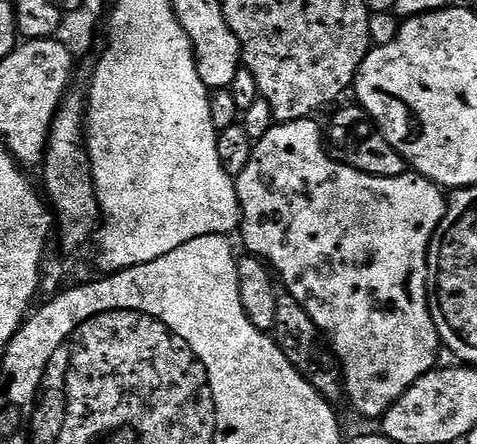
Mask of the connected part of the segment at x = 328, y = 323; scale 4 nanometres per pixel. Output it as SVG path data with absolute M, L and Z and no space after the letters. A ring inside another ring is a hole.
M313 117L301 118L295 122L279 122L273 126L263 138L253 143L253 150L247 166L236 177L238 188L238 204L242 208L242 221L240 223L240 235L242 242L247 246L253 257L262 259L267 267L280 279L281 285L294 297L308 312L308 316L319 331L330 333L330 342L334 345L334 354L342 365L342 382L346 385L346 394L354 405L358 414L366 418L381 419L388 412L388 408L400 395L416 380L420 380L429 370L435 369L440 351L440 339L438 329L434 327L434 321L430 315L430 300L426 296L426 257L432 236L440 224L440 220L446 211L447 195L443 187L428 180L417 172L407 172L400 176L381 178L360 172L356 168L346 166L336 161L324 145L324 130L314 123Z

